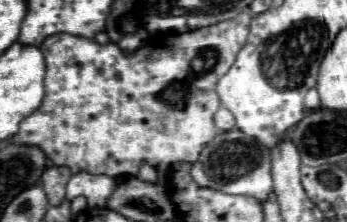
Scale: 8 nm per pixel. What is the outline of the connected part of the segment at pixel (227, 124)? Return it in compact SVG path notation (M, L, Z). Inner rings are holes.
M219 108L219 112L215 114L215 124L217 124L217 128L219 130L233 130L235 128L235 118L233 118L233 114L229 112L229 110L225 110L225 108Z

